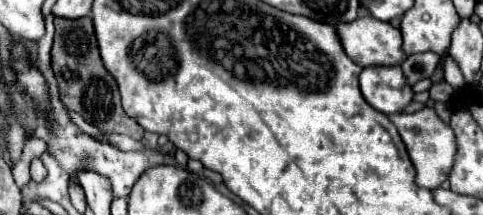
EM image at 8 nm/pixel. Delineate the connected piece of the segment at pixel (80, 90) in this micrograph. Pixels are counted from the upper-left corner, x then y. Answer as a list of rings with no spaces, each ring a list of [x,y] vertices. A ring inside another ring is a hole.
[[[89,16],[77,20],[55,18],[55,40],[51,48],[51,62],[59,86],[59,98],[69,110],[79,112],[85,118],[85,122],[95,124],[101,132],[125,134],[137,140],[143,138],[145,130],[123,112],[117,84],[115,80],[111,80],[111,74],[103,68],[93,32],[93,22]]]

